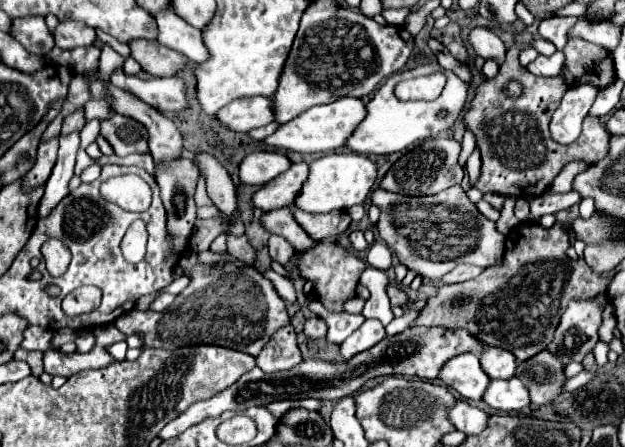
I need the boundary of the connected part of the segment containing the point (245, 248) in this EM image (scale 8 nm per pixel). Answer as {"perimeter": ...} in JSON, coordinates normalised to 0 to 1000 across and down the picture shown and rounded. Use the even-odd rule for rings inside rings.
{"perimeter":[[[363,517],[360,526],[363,526],[363,553],[366,553],[363,562],[366,562],[373,575],[386,579],[386,584],[405,588],[405,579],[408,579],[408,562],[405,562],[402,544],[395,539],[395,526],[376,530],[370,517]]]}

